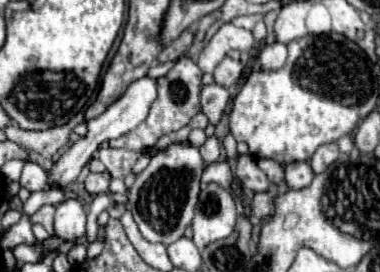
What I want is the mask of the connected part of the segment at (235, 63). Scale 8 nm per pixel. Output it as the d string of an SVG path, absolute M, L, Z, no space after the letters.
M225 58L225 60L217 66L217 70L213 72L213 76L215 76L215 82L217 82L217 84L221 84L221 86L225 86L225 88L231 88L231 86L241 78L241 70L243 70L243 66L241 66L239 60Z

